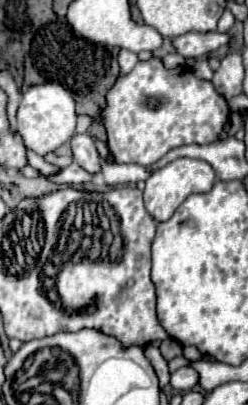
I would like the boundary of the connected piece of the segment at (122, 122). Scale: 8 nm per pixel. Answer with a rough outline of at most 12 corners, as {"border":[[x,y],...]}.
{"border":[[156,57],[118,77],[102,113],[116,163],[144,167],[218,139],[210,81]]}

